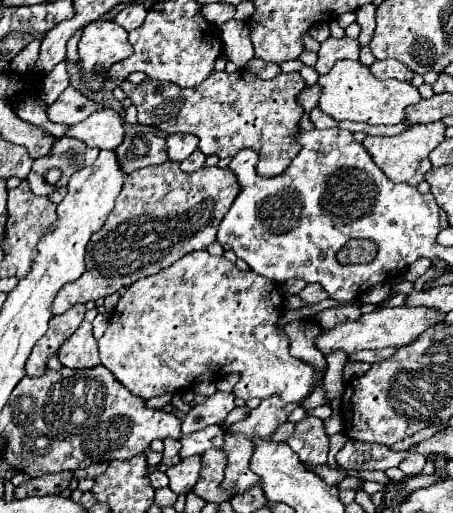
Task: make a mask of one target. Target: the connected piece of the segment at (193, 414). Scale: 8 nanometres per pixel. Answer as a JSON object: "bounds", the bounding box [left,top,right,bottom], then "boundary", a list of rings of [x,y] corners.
{"bounds":[183,391,235,435],"boundary":[[[217,391],[215,395],[207,397],[203,403],[197,403],[195,407],[191,407],[191,411],[185,415],[185,421],[183,421],[183,435],[189,435],[209,425],[223,423],[229,411],[235,407],[233,399],[235,399],[233,393]]]}

